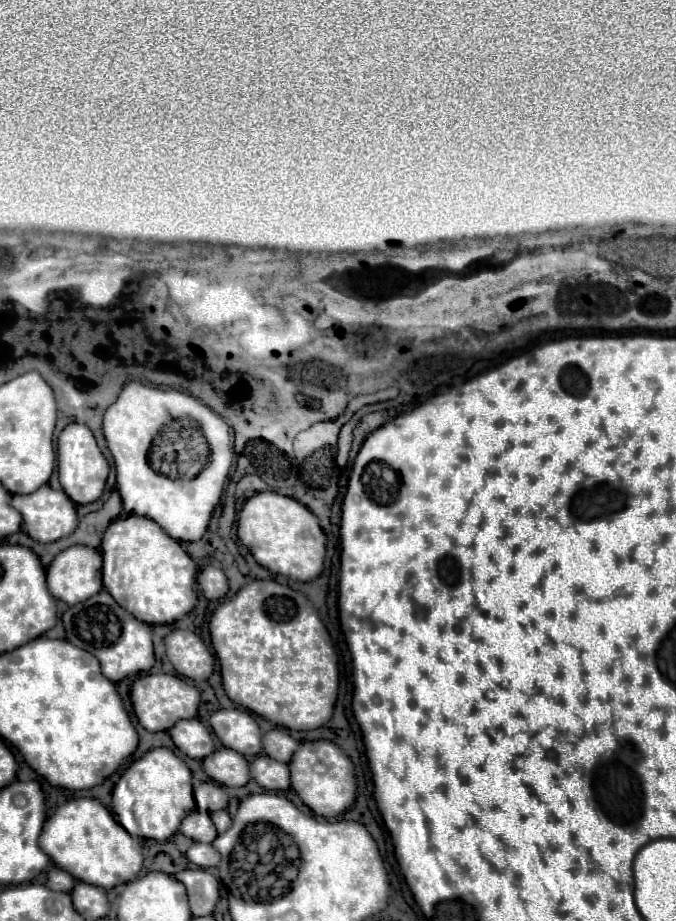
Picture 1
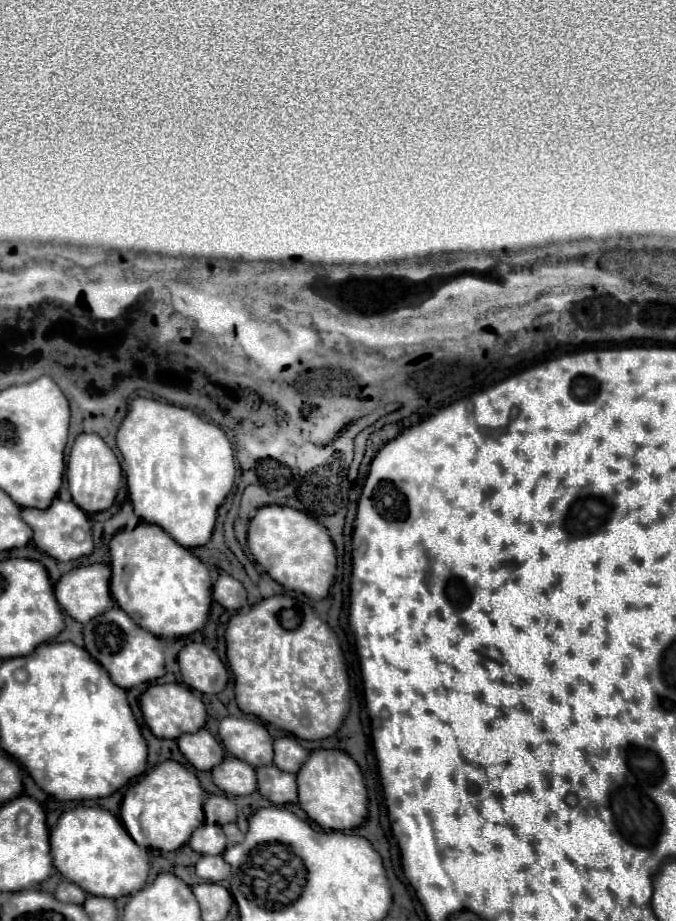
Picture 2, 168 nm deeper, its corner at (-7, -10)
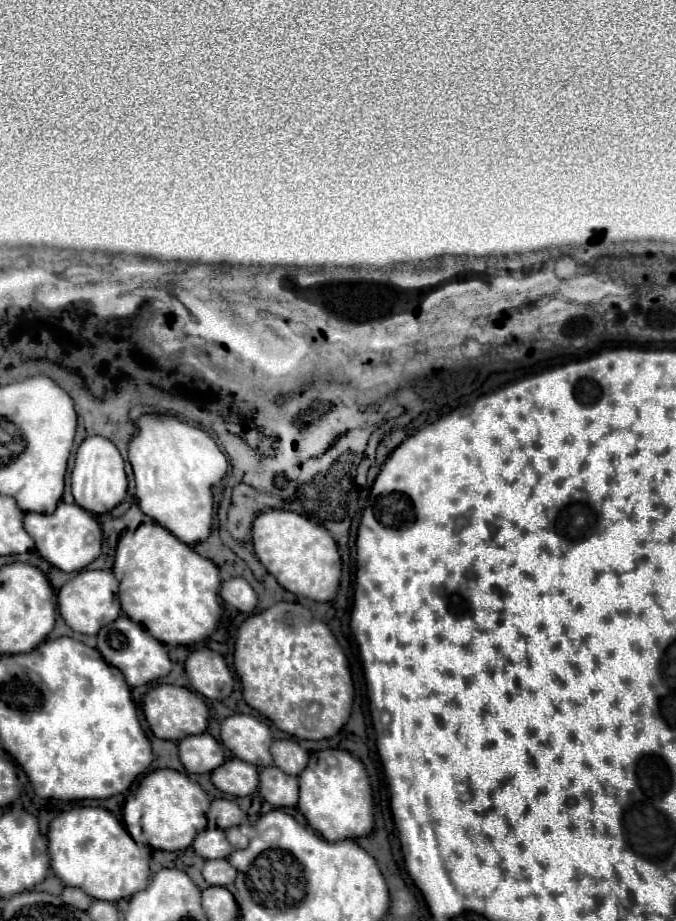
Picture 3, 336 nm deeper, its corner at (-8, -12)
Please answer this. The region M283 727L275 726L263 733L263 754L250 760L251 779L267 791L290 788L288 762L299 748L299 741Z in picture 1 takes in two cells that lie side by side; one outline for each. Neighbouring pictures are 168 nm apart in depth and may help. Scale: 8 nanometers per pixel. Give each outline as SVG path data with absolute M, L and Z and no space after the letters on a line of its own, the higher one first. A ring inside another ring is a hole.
M277 726L269 730L269 732L264 732L263 754L273 758L273 760L278 760L278 762L290 762L300 743L290 735L287 729Z
M265 754L250 760L251 779L267 791L284 791L290 788L288 763L278 762Z

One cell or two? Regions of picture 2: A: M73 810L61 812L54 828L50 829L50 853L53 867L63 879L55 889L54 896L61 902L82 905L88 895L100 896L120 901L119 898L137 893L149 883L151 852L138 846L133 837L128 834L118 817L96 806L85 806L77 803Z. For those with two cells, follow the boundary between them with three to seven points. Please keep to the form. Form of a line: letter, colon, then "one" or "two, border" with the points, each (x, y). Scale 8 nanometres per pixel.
A: two, border (63, 878), (76, 883), (88, 894)

